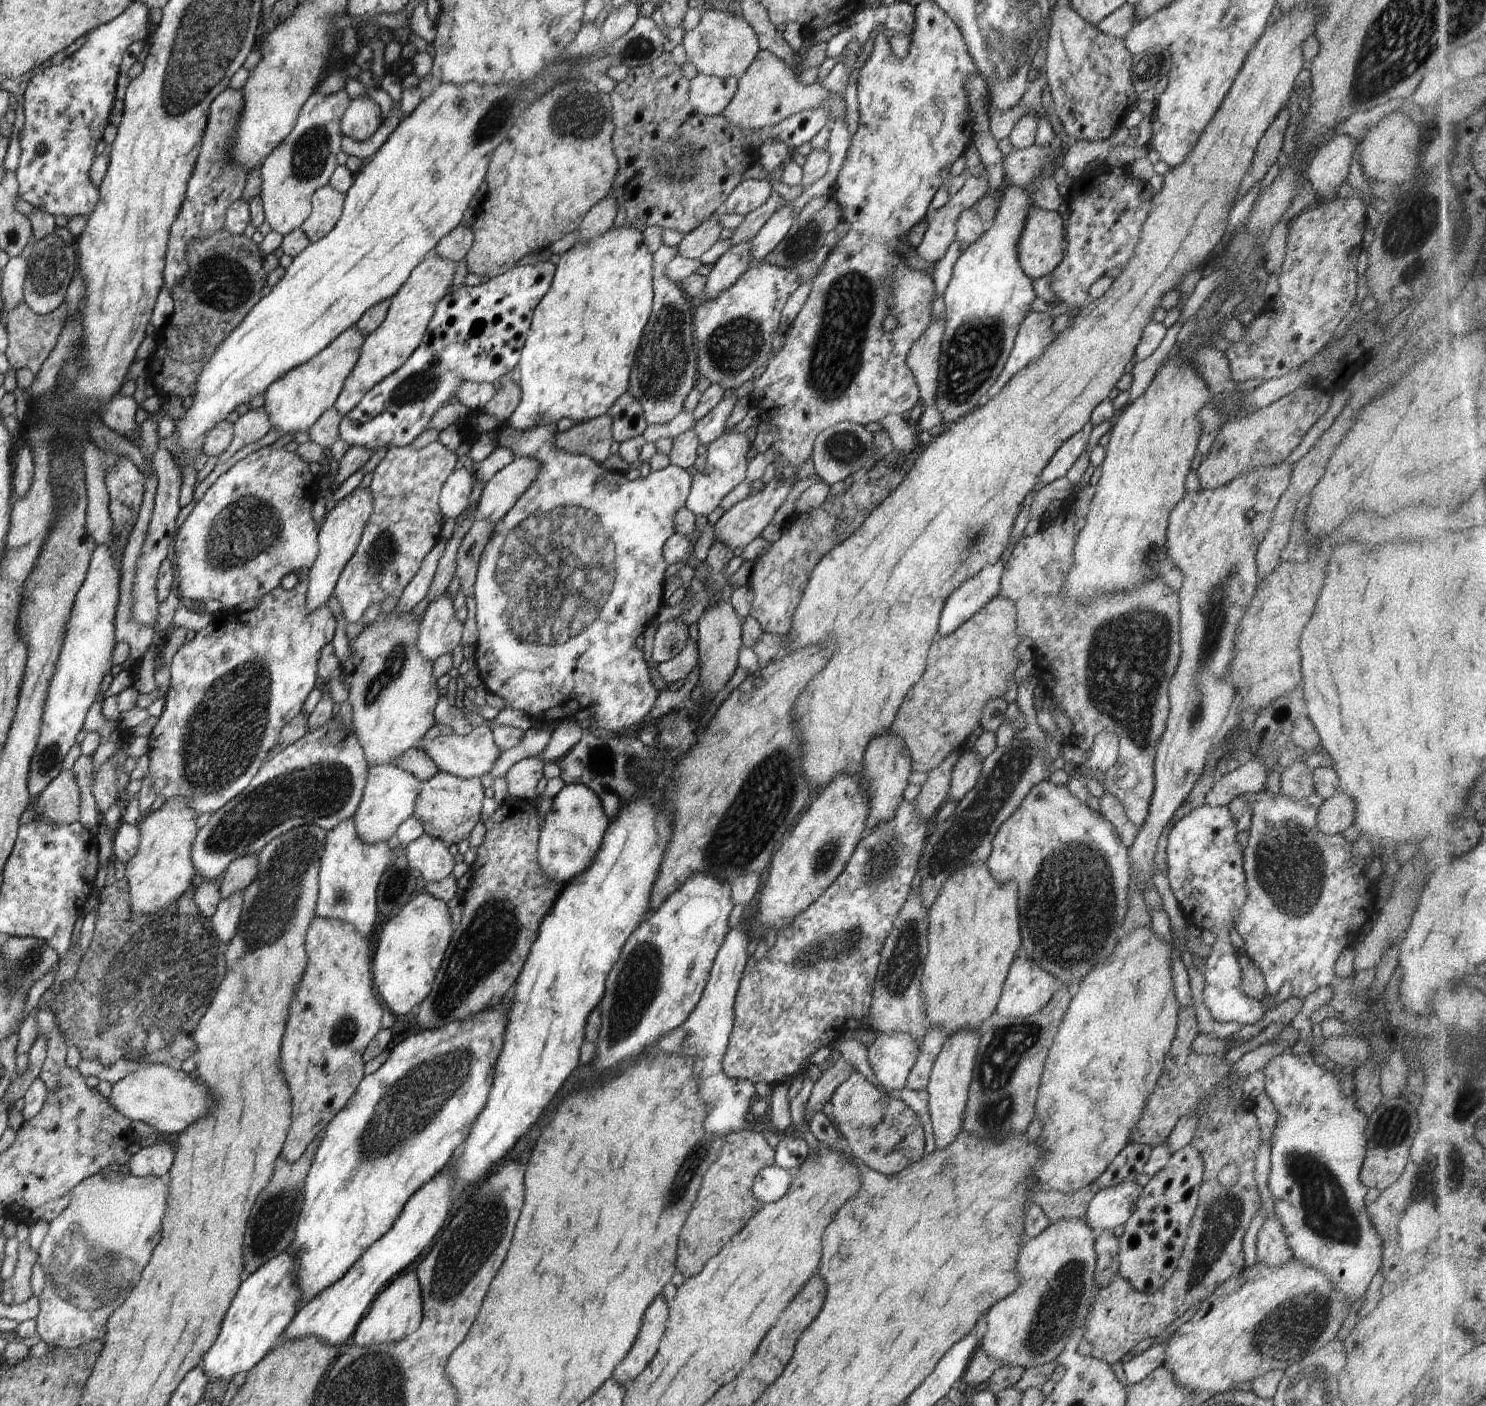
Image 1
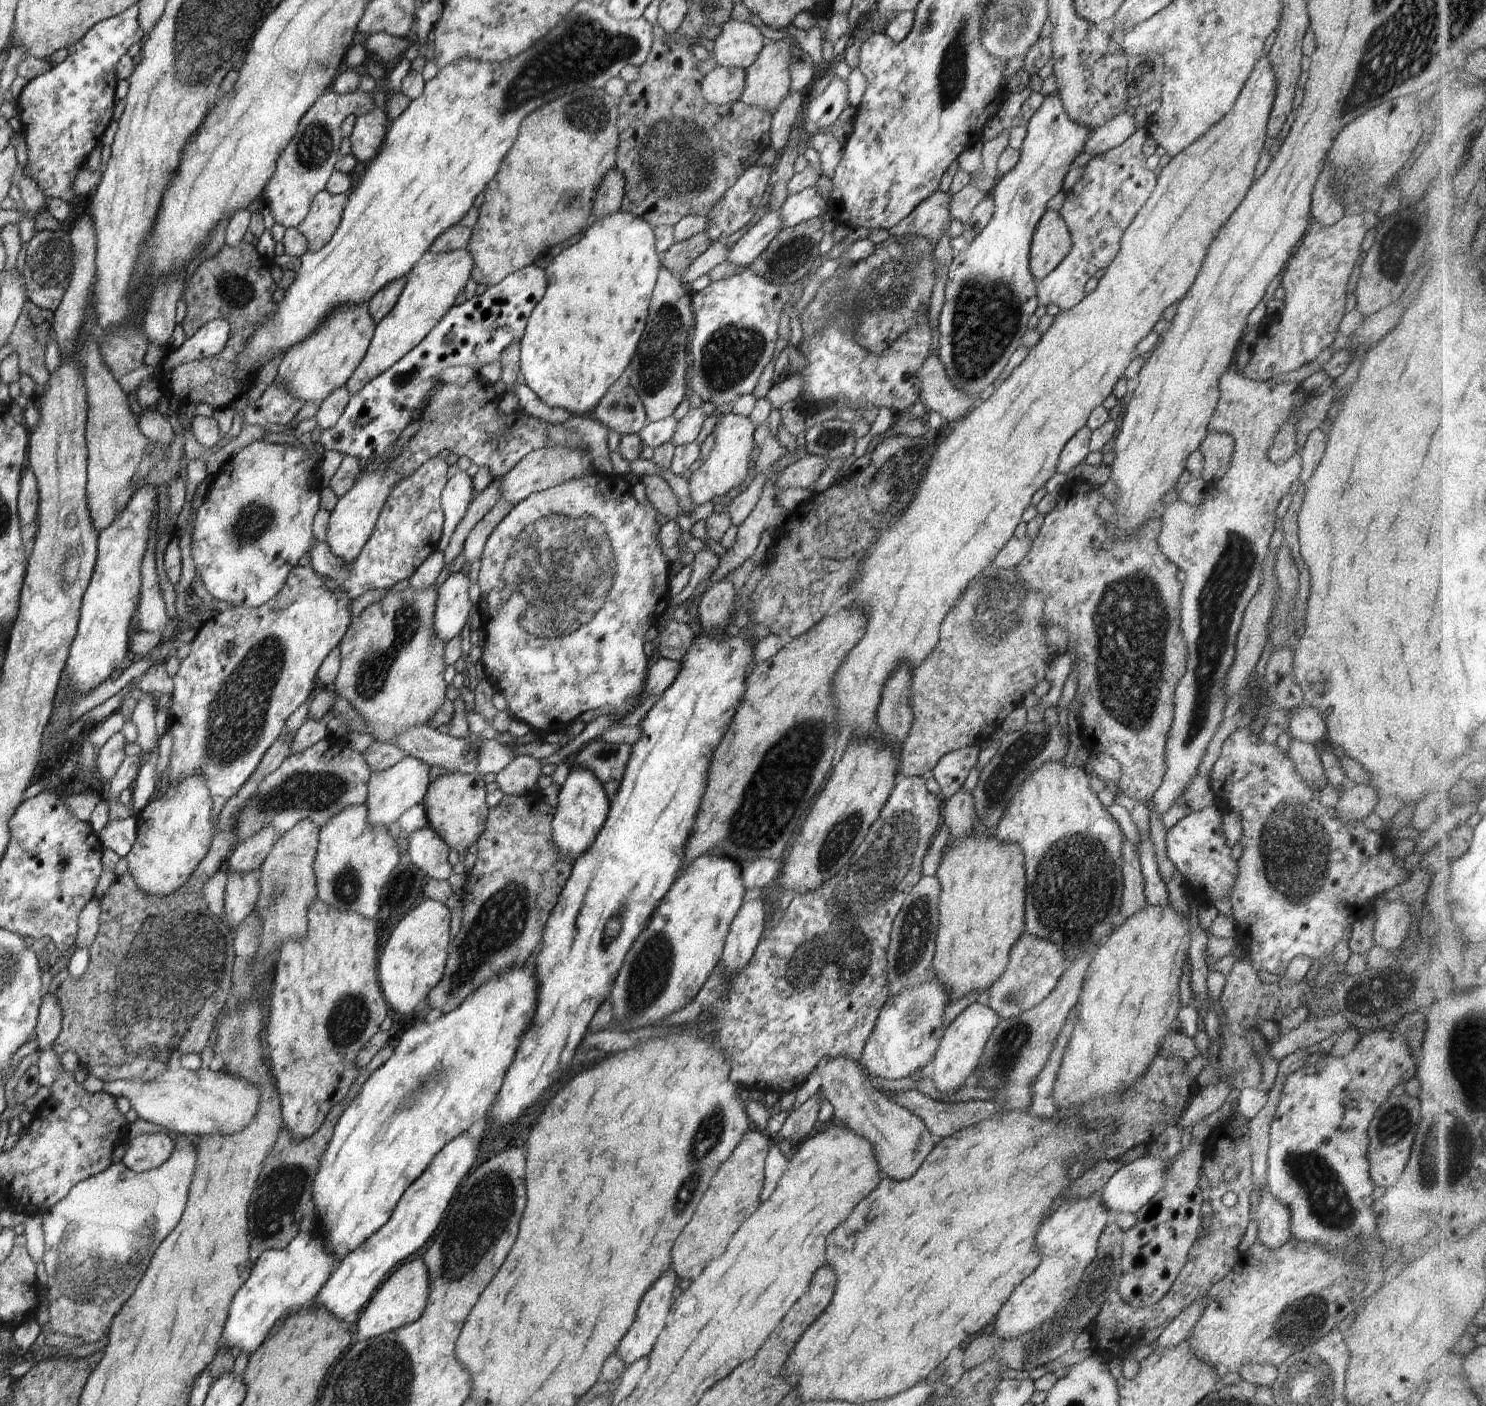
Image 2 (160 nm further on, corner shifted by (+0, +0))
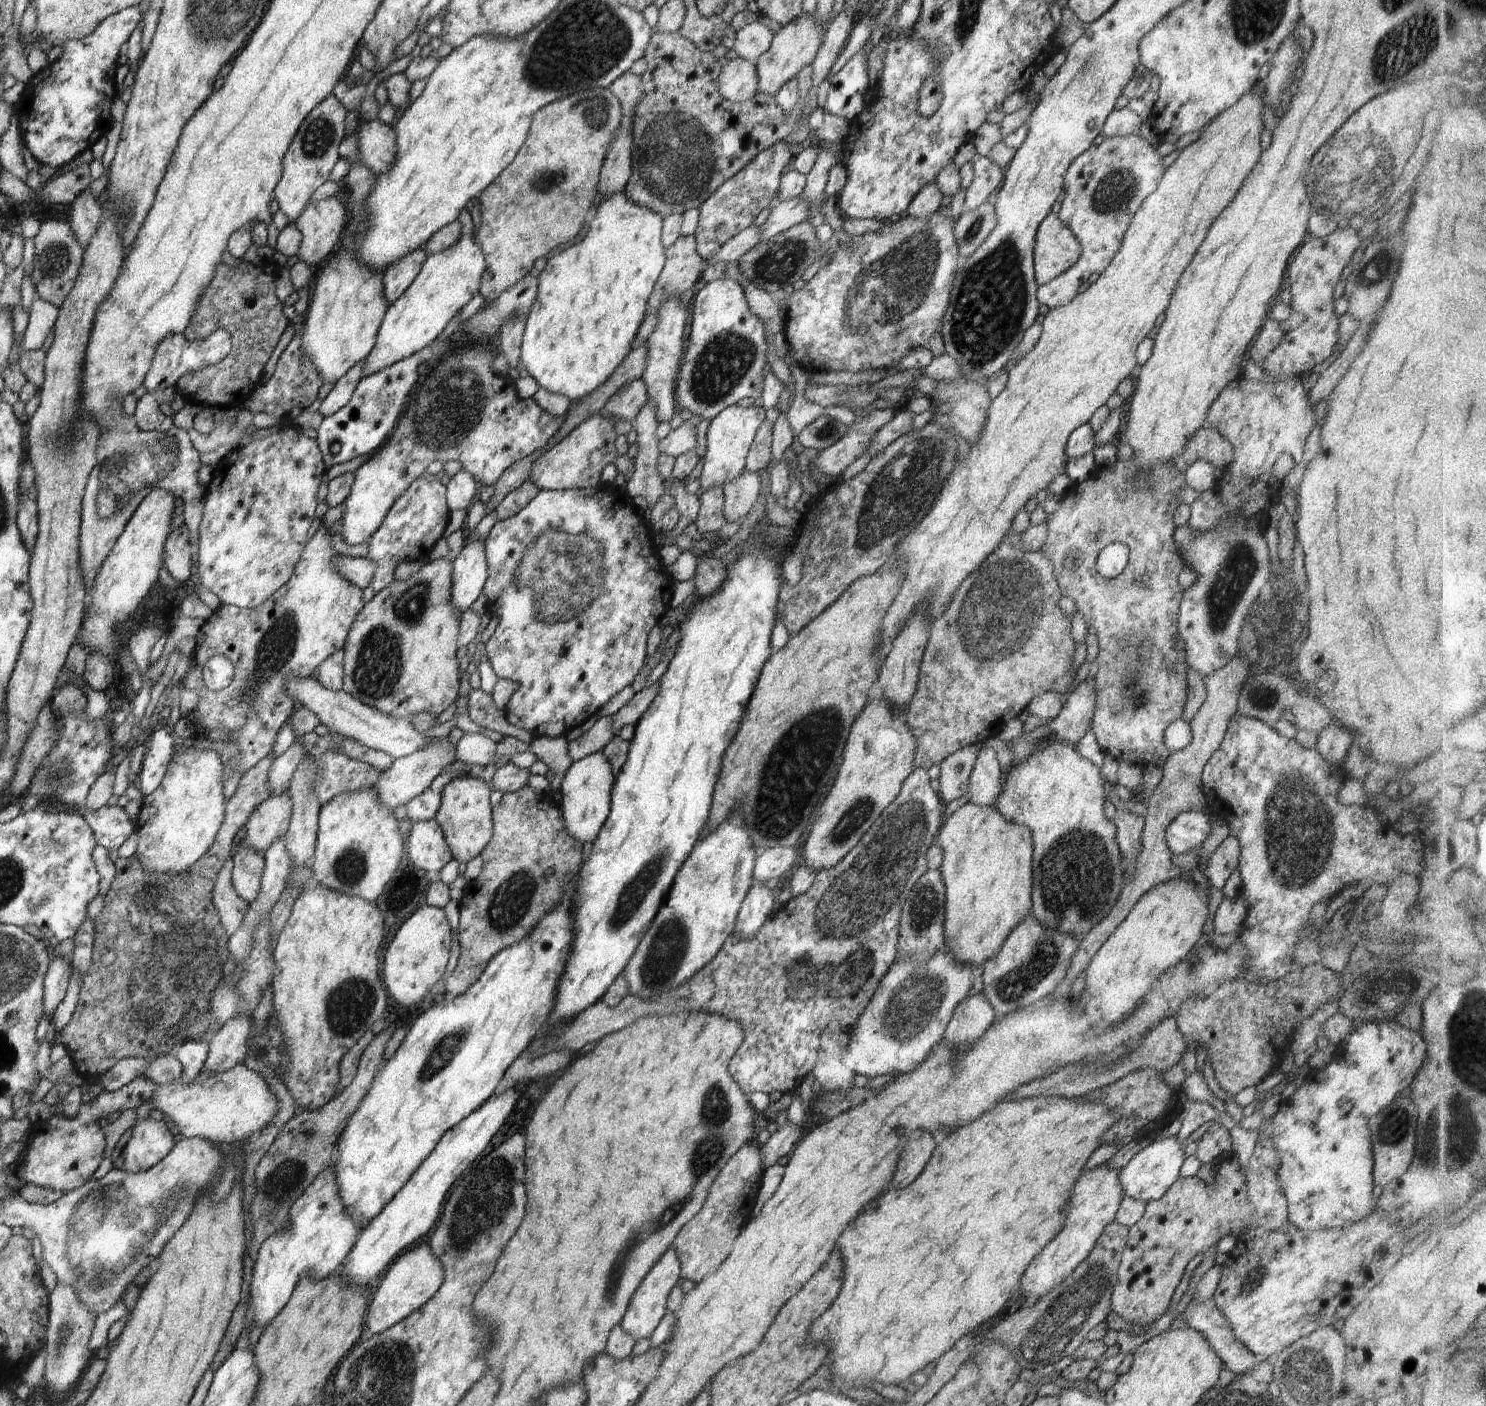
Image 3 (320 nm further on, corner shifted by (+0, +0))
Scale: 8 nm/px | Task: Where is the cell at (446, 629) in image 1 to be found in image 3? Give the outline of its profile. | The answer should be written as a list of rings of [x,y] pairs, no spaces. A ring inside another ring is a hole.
[[[471,535],[452,561],[451,603],[462,614],[480,598],[488,578],[485,544]]]

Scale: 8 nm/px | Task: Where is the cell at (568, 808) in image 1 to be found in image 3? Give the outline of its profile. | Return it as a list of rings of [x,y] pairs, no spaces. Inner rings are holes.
[[[601,751],[573,762],[563,776],[559,788],[562,796],[560,808],[568,832],[580,844],[592,844],[608,818],[614,781],[611,764]]]

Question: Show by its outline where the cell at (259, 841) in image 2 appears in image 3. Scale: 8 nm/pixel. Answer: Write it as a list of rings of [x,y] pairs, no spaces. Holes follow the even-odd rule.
[[[289,793],[270,795],[251,812],[241,837],[262,856],[276,837],[283,837],[289,827],[292,801]]]

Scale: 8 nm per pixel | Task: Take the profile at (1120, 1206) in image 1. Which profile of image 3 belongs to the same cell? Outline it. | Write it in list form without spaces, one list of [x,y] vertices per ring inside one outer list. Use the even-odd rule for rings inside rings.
[[[1174,1137],[1157,1139],[1150,1146],[1143,1148],[1119,1172],[1119,1183],[1123,1193],[1130,1198],[1147,1203],[1160,1200],[1168,1189],[1180,1178],[1180,1168],[1184,1162],[1185,1146]]]

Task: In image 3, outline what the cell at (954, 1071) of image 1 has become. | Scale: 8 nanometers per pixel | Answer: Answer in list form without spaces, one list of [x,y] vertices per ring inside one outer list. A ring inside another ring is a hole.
[[[982,993],[968,995],[958,1003],[952,1018],[947,1024],[944,1039],[946,1039],[959,1055],[968,1045],[994,1023],[997,1012],[990,1006]]]

